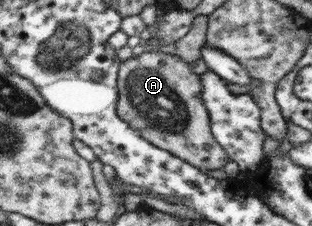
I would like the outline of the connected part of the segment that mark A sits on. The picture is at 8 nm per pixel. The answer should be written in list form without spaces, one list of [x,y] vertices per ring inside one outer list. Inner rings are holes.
[[[144,51],[144,54],[140,56],[135,54],[130,59],[122,61],[122,100],[118,100],[118,112],[122,112],[122,116],[126,116],[126,120],[130,120],[130,124],[134,124],[134,129],[137,129],[139,125],[148,126],[148,134],[152,134],[152,136],[146,136],[146,140],[150,141],[153,145],[157,145],[158,148],[171,152],[174,156],[189,161],[190,164],[197,165],[201,170],[221,169],[223,166],[226,166],[226,163],[229,161],[228,153],[226,153],[226,149],[214,139],[214,135],[210,130],[210,117],[206,107],[204,107],[204,103],[202,103],[202,92],[203,85],[201,75],[194,73],[193,68],[190,67],[190,63],[182,61],[182,59],[176,55],[166,54],[161,51]]]

